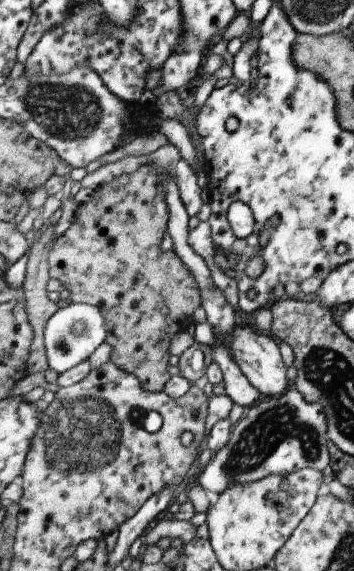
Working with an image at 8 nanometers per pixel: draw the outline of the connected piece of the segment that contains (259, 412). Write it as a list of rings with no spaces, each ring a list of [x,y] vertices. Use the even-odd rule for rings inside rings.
[[[289,388],[278,397],[261,398],[255,402],[255,406],[245,409],[239,420],[232,425],[228,441],[215,454],[212,454],[210,461],[198,474],[193,484],[219,494],[229,485],[248,483],[265,475],[308,468],[321,471],[329,464],[326,440],[326,418],[322,406],[311,401],[306,402],[297,389]]]

